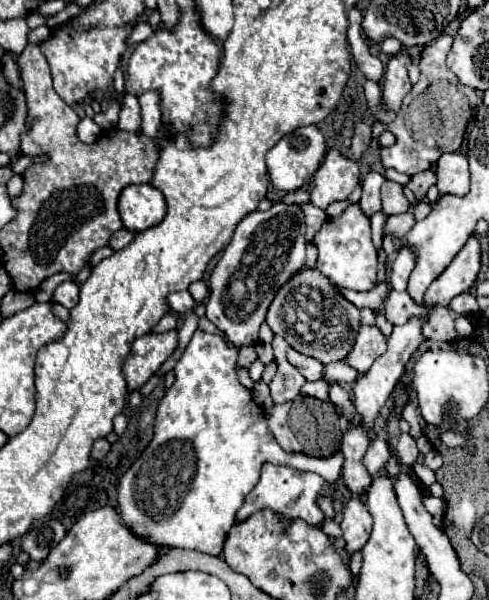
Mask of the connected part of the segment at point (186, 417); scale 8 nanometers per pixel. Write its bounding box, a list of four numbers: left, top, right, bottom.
[118,330,344,556]

